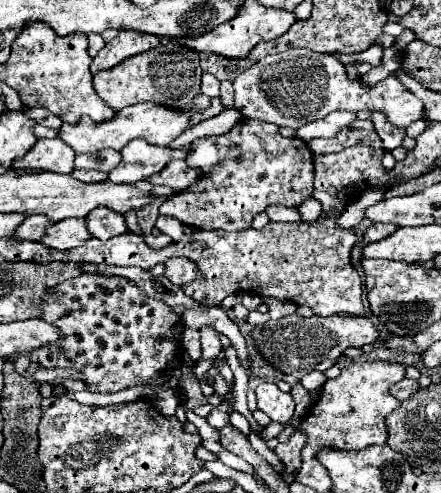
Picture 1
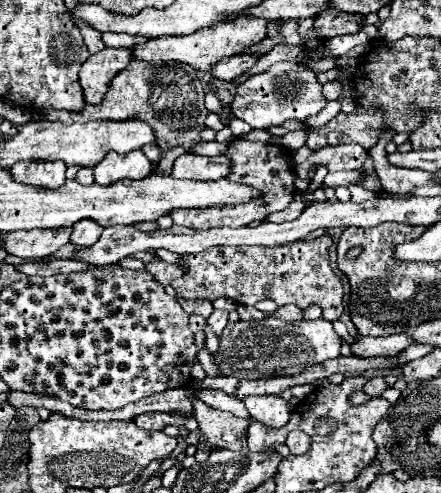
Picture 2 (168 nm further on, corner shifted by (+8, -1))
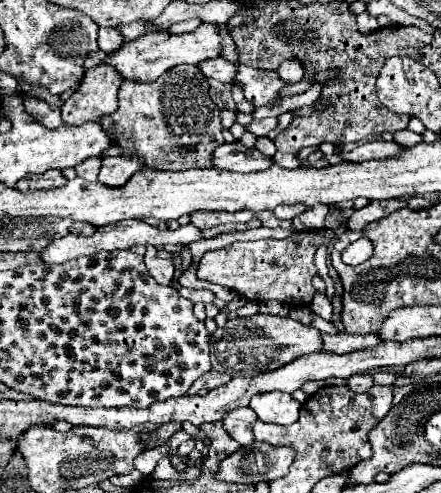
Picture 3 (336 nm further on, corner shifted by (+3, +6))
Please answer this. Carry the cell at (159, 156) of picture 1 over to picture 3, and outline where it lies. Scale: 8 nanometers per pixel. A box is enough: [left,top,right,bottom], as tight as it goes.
[99,157,141,187]

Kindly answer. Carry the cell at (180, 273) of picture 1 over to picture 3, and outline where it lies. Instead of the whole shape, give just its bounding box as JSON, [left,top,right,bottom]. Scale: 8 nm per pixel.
[145,245,175,285]

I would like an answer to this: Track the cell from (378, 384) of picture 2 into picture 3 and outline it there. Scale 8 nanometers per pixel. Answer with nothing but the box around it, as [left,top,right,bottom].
[345,373,373,393]

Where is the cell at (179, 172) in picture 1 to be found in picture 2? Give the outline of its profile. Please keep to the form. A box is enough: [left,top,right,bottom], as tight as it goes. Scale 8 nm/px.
[172,154,228,180]

